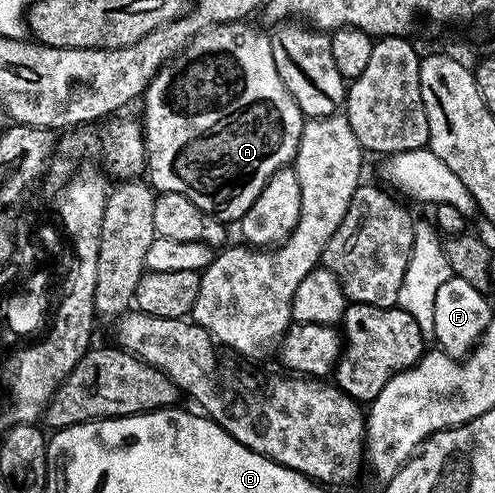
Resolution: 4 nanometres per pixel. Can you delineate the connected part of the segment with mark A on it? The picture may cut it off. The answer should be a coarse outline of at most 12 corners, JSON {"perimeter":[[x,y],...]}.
{"perimeter":[[223,23],[142,96],[147,182],[239,221],[306,116]]}

